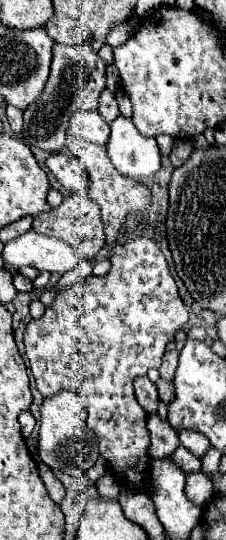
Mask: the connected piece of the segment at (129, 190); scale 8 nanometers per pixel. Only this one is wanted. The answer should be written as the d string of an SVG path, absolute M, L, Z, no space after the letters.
M67 134L67 149L85 165L85 169L89 173L87 195L95 203L99 203L101 219L103 219L103 225L105 225L105 241L107 241L107 247L113 247L127 213L141 211L141 209L149 207L149 203L151 203L149 201L149 197L151 197L149 189L143 183L135 183L129 177L123 177L121 173L117 173L115 167L111 165L111 161L109 161L107 153L105 153L105 147L97 147L97 145L87 143L87 141L79 141L74 136Z

